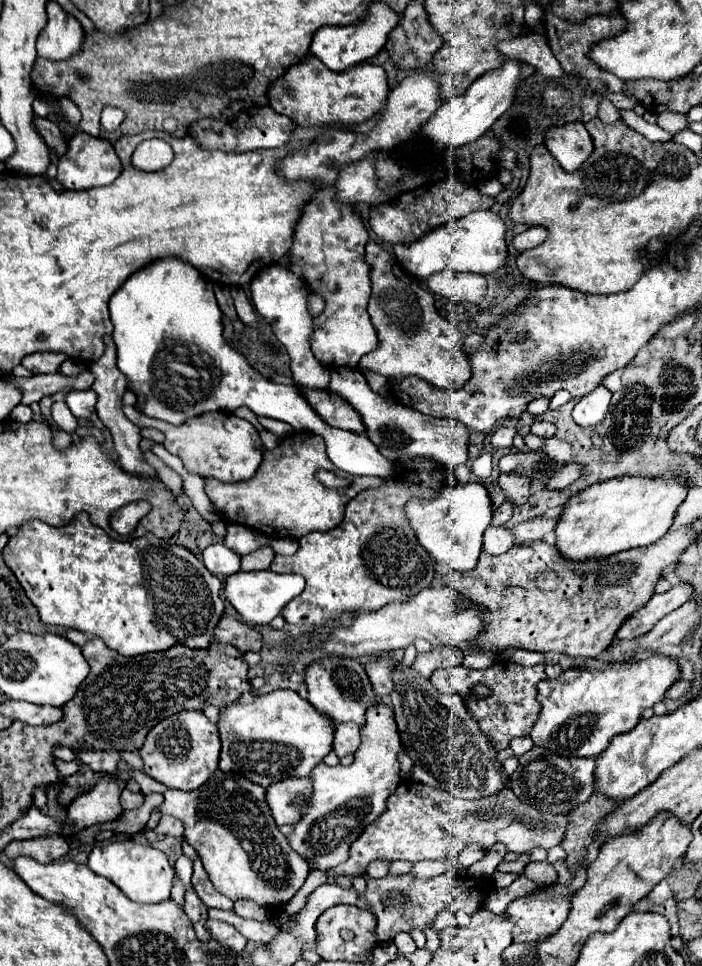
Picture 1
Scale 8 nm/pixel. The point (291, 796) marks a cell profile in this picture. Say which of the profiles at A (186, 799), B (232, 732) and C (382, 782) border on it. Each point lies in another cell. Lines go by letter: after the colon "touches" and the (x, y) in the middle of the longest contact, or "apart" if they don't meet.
A: touches (270, 808)
B: touches (287, 778)
C: touches (305, 800)

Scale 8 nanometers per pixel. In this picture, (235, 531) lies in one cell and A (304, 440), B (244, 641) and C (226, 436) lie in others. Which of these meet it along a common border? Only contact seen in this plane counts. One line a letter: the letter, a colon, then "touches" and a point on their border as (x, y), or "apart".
A: touches (250, 527)
B: apart
C: apart

